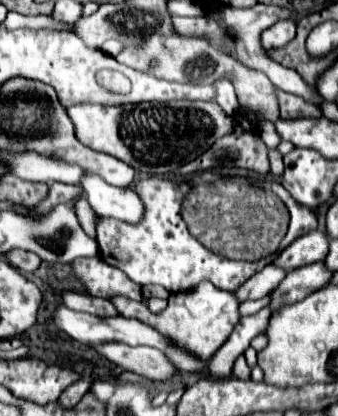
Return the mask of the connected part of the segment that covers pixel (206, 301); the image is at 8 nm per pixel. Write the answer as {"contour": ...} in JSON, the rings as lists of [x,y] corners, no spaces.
{"contour":[[[202,281],[192,291],[170,295],[168,307],[158,315],[152,315],[146,303],[142,301],[132,301],[120,295],[112,297],[110,301],[114,303],[118,315],[126,315],[128,319],[142,319],[142,323],[150,323],[156,331],[162,331],[162,335],[170,335],[170,339],[176,339],[178,347],[186,347],[188,351],[194,351],[194,355],[198,355],[200,359],[210,359],[214,351],[218,351],[218,347],[222,347],[222,343],[230,337],[234,325],[240,321],[238,315],[240,303],[234,297],[234,293],[222,291],[210,285],[208,281]]]}

